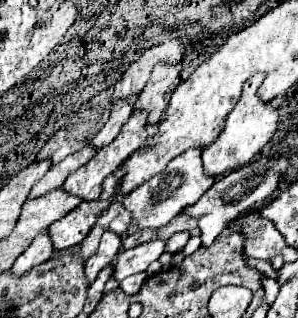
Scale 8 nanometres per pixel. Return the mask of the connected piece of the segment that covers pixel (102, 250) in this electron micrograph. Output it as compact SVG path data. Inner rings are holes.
M109 230L103 232L97 252L85 262L85 276L87 276L89 282L95 280L95 276L115 260L115 256L119 252L119 246L121 246L121 236L119 234L109 232Z

